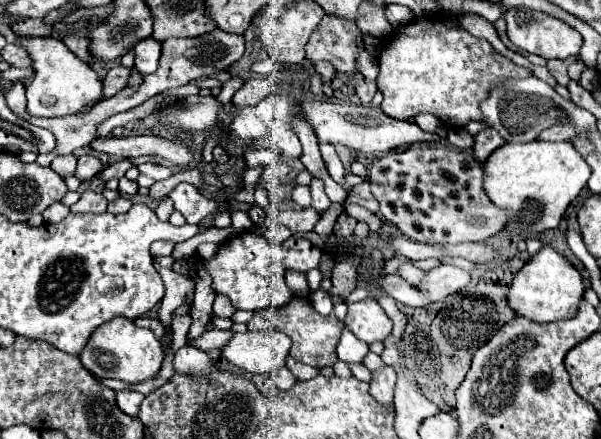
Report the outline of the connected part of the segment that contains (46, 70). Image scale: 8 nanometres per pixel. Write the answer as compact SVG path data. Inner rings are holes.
M32 36L20 42L32 58L32 68L34 68L34 80L26 86L26 98L28 102L28 112L32 116L68 116L76 114L86 106L94 106L102 100L102 82L96 76L96 72L82 62L78 56L74 56L64 42L56 38L42 38L42 36Z

